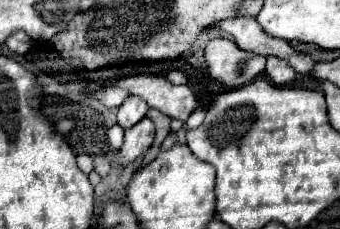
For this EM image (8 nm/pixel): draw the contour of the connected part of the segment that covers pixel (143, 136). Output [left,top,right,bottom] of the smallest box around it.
[115,118,155,164]

